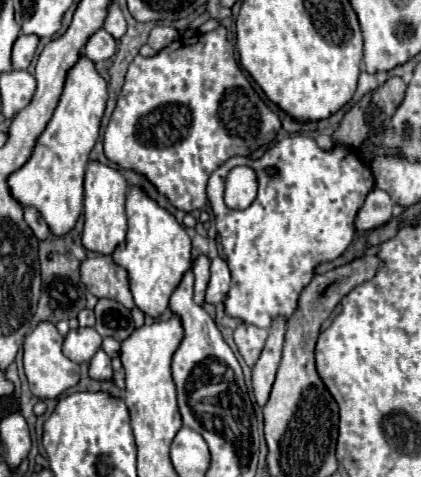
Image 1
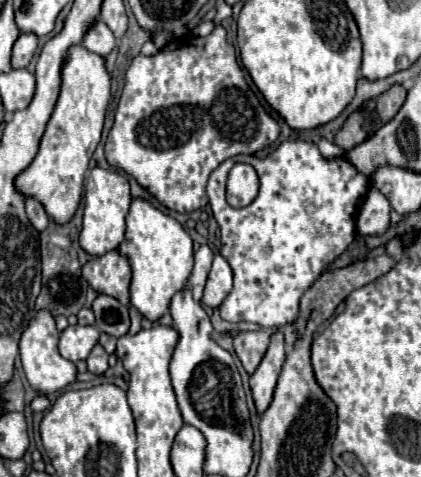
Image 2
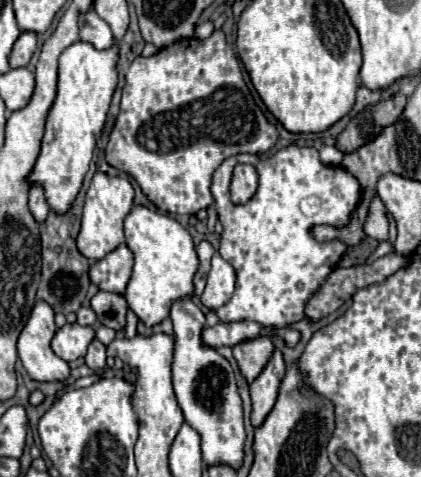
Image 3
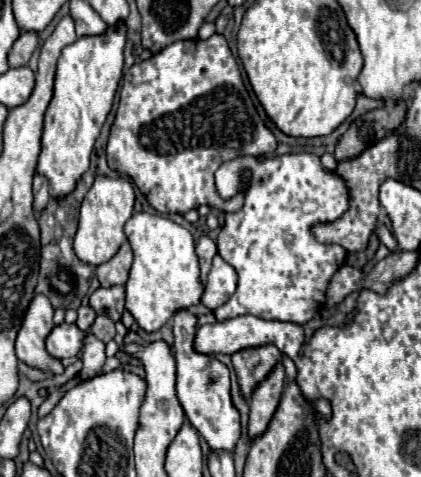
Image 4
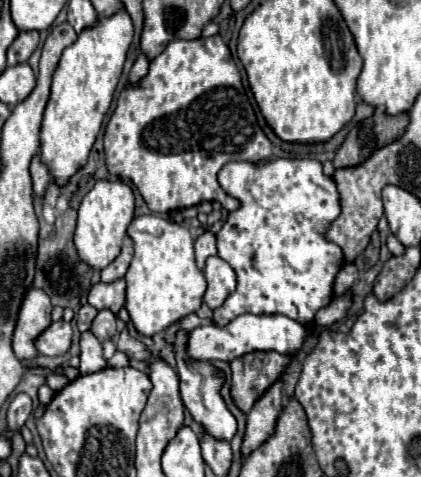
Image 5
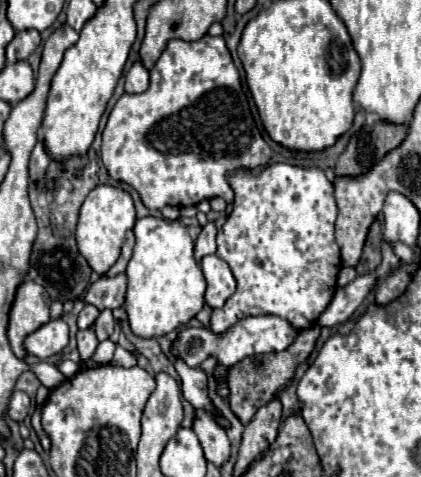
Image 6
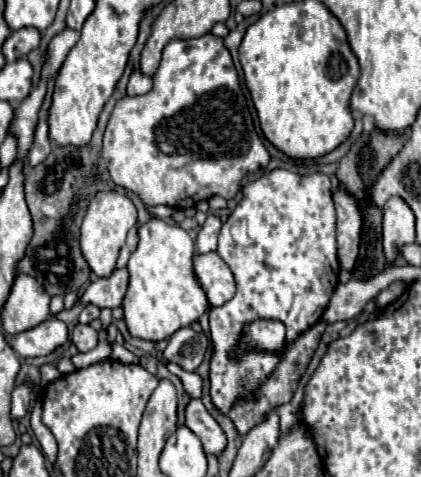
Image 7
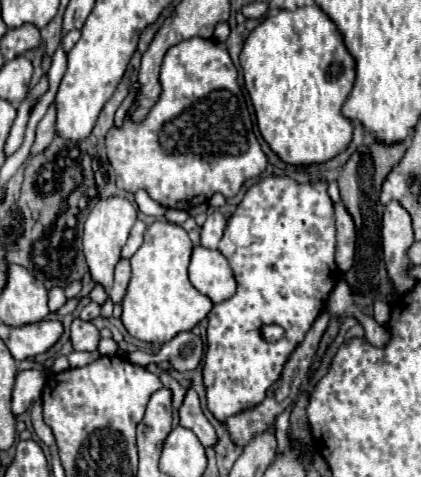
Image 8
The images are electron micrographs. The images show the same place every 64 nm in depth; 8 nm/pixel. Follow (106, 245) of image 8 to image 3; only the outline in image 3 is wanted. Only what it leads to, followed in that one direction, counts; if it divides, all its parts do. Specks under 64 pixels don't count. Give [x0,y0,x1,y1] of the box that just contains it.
[78,172,134,260]

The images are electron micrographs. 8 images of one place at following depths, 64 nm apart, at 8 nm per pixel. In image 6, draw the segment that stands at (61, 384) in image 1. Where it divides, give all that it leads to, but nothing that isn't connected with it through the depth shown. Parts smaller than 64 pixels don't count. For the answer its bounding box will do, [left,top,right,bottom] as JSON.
[8,280,50,358]

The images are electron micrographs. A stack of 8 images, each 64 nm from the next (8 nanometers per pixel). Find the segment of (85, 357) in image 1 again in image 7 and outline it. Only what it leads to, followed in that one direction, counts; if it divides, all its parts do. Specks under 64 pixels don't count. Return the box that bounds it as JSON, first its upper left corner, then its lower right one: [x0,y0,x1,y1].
[8,318,68,358]

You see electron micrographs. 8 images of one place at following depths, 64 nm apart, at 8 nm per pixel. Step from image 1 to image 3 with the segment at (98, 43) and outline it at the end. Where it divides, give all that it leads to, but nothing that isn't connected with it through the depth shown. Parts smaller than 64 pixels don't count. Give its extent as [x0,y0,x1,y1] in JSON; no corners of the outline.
[80,10,114,50]

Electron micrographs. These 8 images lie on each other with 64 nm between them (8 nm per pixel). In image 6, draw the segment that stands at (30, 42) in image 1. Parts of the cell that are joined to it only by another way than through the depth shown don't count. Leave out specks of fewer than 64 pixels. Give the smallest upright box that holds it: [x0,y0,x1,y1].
[6,30,40,64]

